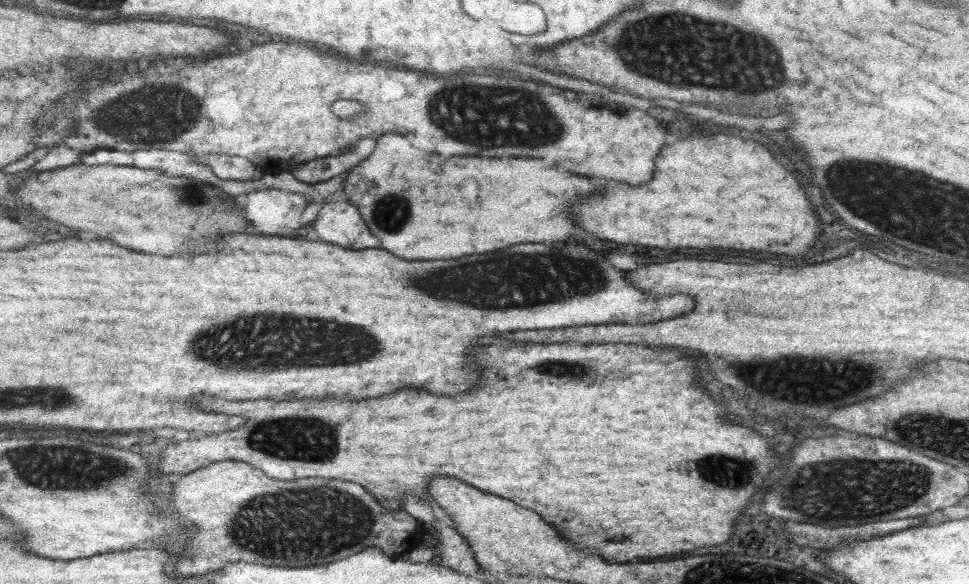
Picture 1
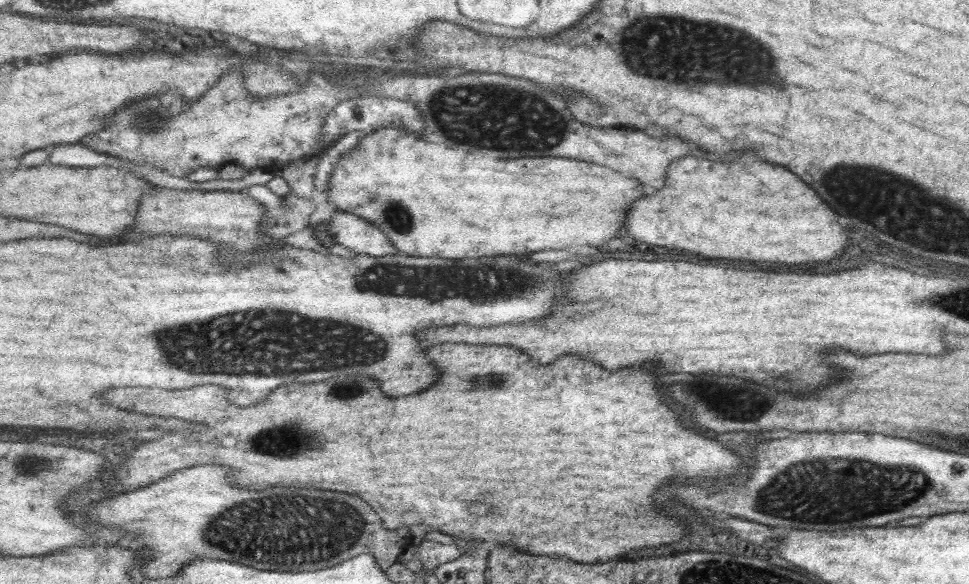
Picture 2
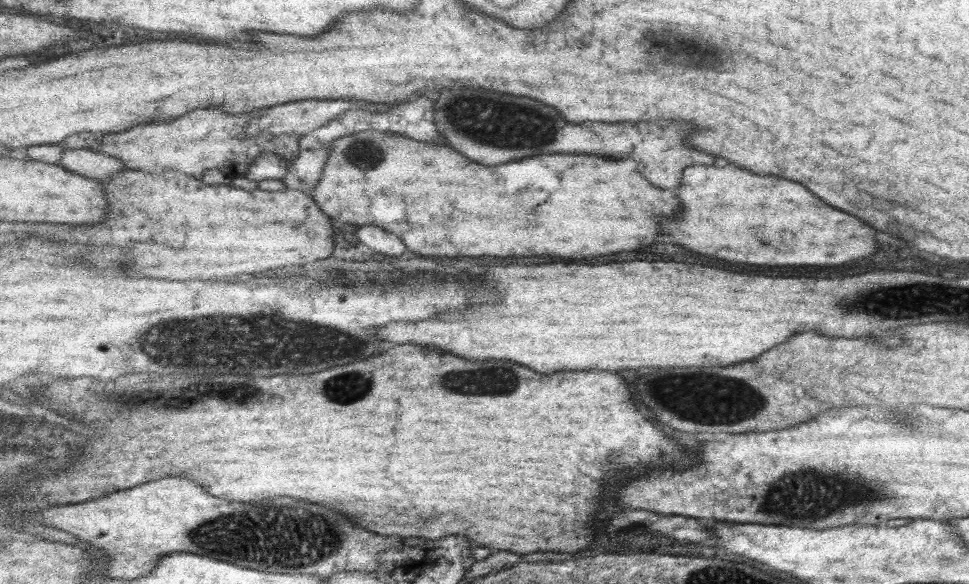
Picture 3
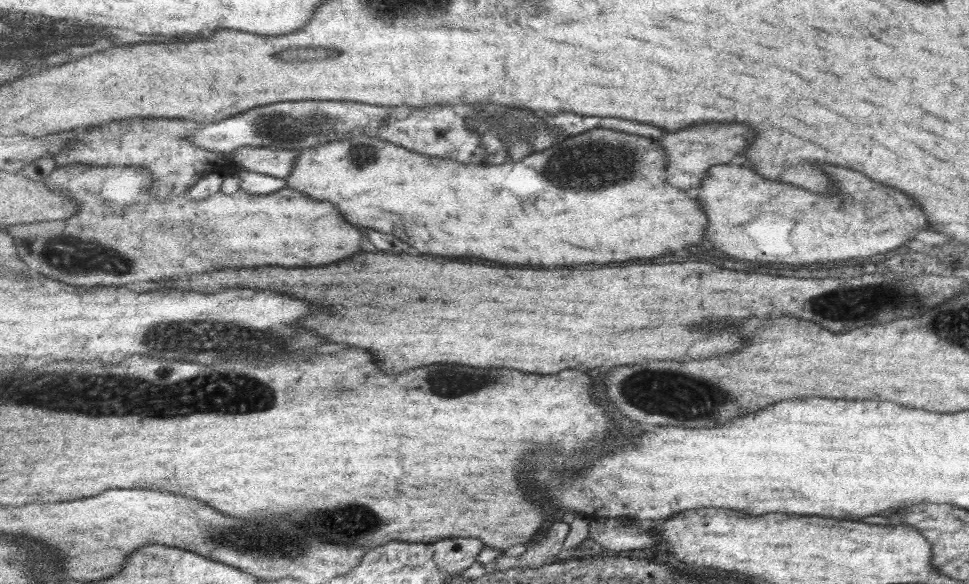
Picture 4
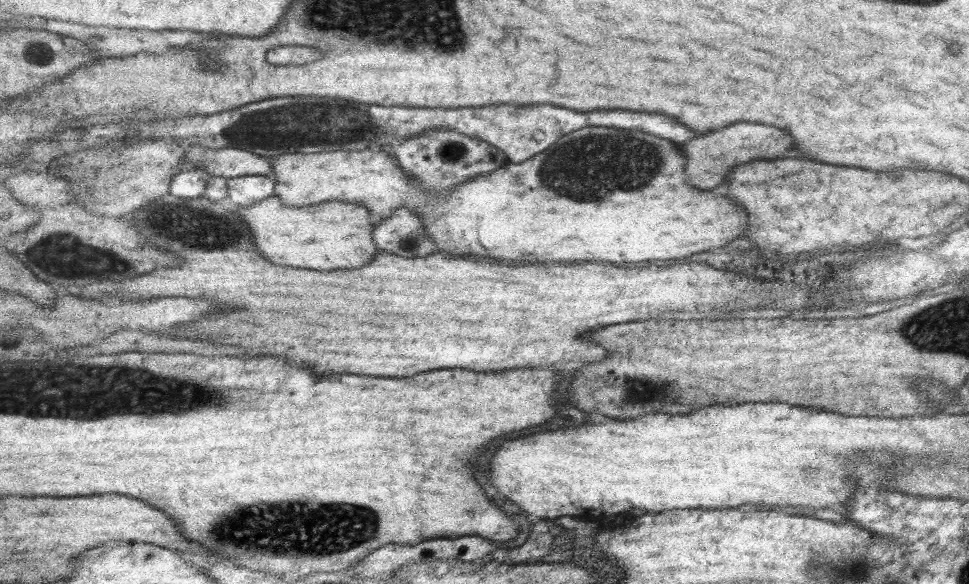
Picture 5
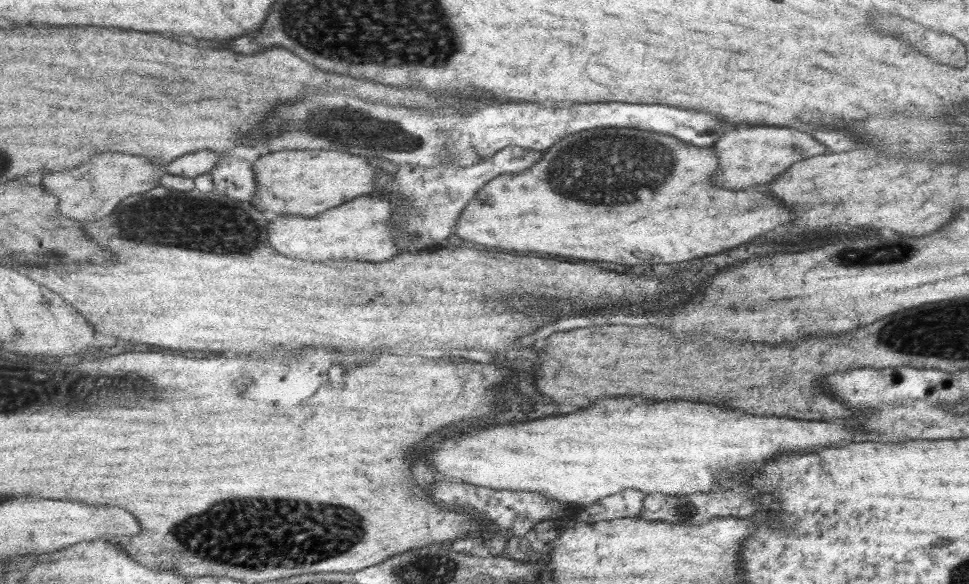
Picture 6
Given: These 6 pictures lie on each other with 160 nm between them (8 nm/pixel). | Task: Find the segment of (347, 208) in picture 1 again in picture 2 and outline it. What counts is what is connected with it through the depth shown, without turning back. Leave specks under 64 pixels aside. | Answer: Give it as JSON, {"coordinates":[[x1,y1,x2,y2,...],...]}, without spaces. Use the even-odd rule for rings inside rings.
{"coordinates":[[337,210,327,222,330,225,328,235,337,244,354,252,369,254,374,257,397,254,393,242,377,230,378,226,370,223,361,216]]}

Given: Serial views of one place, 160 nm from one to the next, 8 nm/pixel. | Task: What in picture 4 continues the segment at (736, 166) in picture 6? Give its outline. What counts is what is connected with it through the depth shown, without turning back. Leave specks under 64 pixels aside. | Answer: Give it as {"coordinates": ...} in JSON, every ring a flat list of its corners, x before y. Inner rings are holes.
{"coordinates":[[699,124,699,126,687,127,687,130,679,130,679,132,671,131,671,134,664,134,663,138,655,138,654,140,661,140,663,148,667,154,667,160,669,160,669,166,667,166,667,180,673,184,673,186,679,186,683,190,693,190,693,188,699,188,701,182,705,180,707,172,711,166,715,164,729,164,733,158,737,156,743,156,743,148,753,140,753,130,749,130,747,126,743,124]]}

